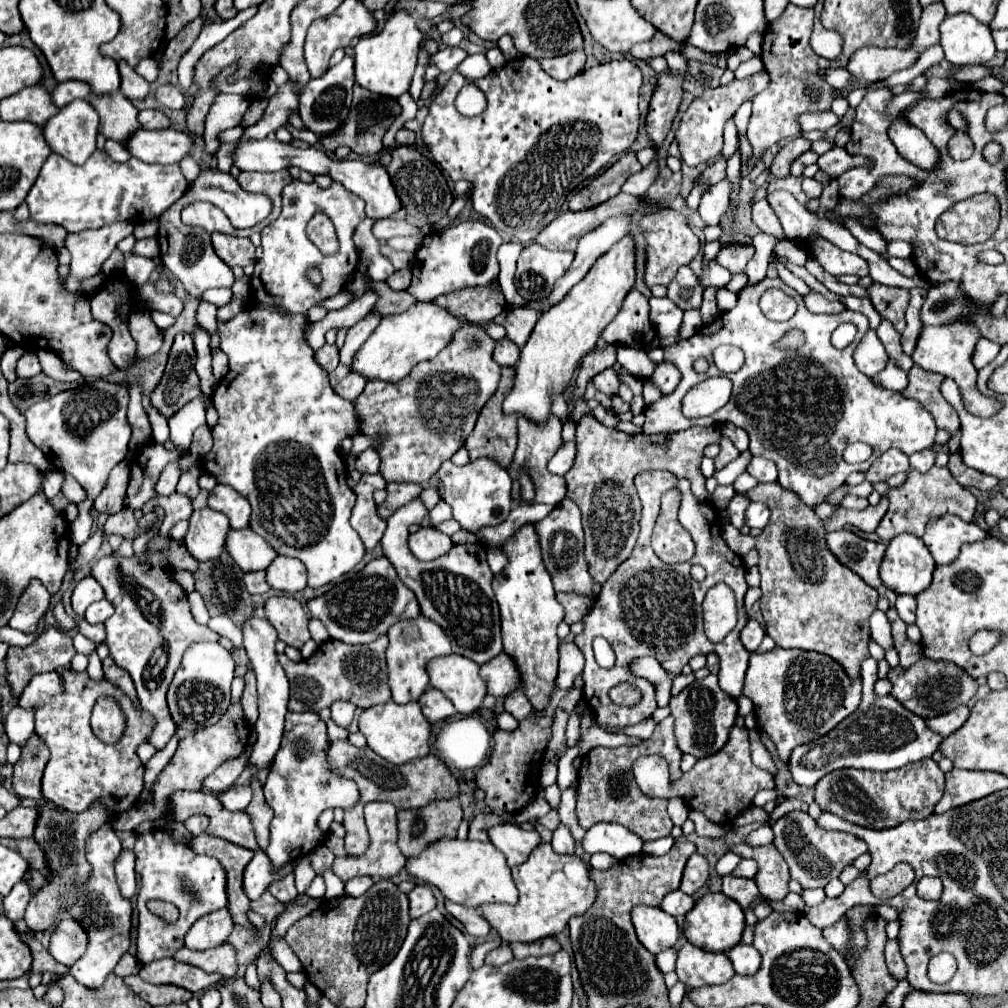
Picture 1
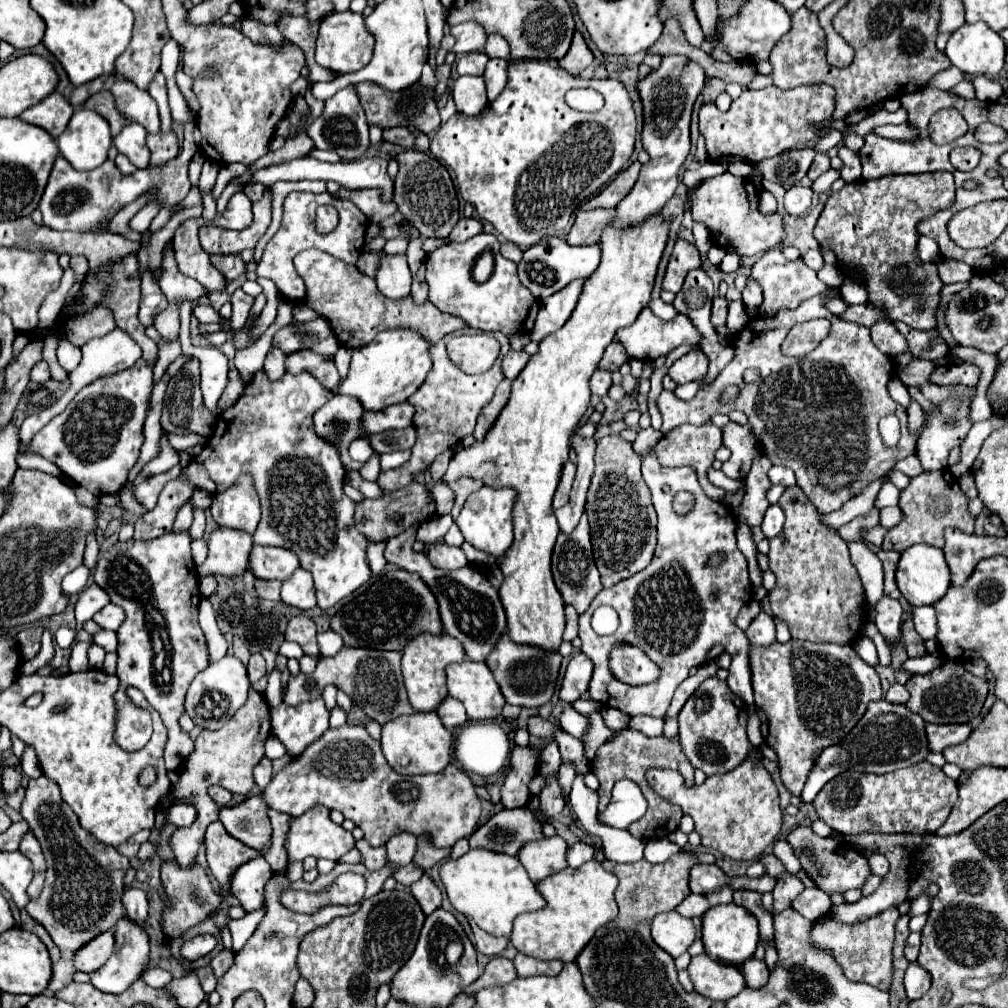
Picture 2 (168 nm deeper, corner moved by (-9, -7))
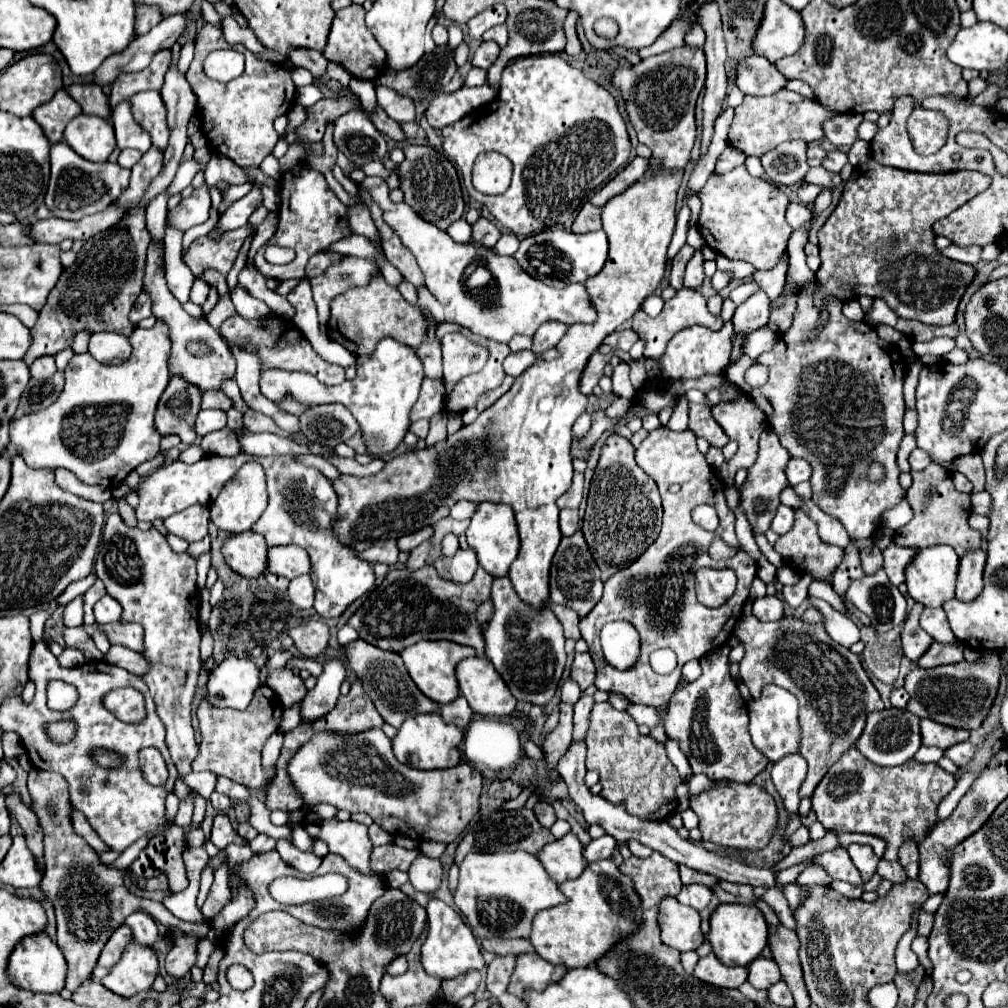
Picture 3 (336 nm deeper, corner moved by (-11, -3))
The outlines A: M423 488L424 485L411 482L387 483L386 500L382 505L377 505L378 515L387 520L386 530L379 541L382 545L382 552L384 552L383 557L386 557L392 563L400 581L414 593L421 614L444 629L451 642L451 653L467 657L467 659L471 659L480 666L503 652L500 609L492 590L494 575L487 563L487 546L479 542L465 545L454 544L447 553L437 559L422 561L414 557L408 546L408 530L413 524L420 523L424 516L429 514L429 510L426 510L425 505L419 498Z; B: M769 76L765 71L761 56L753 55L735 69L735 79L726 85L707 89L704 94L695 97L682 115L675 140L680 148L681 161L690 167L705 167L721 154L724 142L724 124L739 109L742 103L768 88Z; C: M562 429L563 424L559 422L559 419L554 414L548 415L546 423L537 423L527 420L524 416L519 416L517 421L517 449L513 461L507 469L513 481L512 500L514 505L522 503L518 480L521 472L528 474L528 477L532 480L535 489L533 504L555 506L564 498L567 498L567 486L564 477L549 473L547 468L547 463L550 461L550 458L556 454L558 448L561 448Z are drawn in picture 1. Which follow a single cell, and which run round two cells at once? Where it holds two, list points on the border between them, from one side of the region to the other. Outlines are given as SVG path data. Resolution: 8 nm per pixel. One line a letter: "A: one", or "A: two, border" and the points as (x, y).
A: two, border (418, 498), (416, 497), (400, 506), (386, 519)
B: two, border (764, 70), (758, 70), (744, 78), (735, 78)
C: one

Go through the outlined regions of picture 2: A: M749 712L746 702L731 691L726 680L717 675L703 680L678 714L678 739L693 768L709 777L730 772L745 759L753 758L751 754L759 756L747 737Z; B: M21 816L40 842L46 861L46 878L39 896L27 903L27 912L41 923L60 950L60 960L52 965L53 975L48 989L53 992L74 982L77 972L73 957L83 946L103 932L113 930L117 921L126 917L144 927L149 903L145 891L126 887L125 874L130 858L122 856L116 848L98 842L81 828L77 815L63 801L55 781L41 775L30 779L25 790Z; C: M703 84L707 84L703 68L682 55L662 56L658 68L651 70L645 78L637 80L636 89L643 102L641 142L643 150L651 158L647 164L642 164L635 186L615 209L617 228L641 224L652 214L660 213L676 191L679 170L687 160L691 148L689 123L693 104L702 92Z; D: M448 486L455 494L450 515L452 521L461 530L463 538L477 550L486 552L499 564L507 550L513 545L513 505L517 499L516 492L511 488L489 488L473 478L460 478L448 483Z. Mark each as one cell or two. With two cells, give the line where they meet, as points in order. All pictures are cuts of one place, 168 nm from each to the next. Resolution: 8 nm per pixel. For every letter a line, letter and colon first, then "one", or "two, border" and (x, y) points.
A: one
B: two, border (127, 888), (121, 896), (126, 916)
C: one
D: two, border (483, 484), (464, 501), (455, 519), (456, 522)

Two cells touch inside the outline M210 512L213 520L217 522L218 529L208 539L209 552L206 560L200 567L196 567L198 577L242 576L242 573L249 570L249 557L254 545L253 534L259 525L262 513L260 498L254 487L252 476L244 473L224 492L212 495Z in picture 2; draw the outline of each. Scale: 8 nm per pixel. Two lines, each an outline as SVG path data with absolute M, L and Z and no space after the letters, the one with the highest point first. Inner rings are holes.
M244 473L224 492L212 495L210 512L218 527L253 535L262 511L252 476Z
M218 527L208 539L209 552L206 560L200 567L196 567L198 577L242 576L242 573L249 570L249 557L253 545L252 534Z

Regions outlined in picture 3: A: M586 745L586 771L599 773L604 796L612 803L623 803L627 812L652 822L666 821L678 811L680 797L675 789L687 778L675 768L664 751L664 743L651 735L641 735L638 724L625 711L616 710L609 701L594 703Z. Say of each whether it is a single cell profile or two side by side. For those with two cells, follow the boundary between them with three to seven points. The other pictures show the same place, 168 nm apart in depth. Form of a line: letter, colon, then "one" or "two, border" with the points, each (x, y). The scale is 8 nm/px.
A: one

